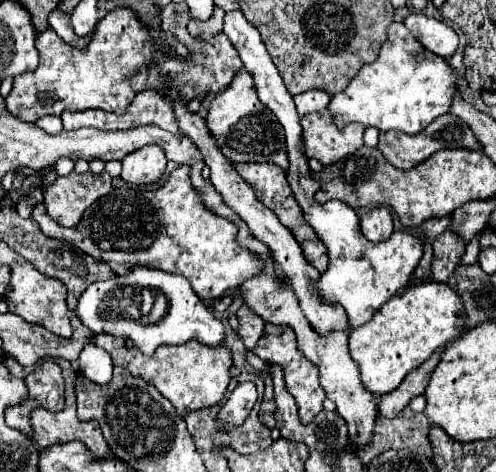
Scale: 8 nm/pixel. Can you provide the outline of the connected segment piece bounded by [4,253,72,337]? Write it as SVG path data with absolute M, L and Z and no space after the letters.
M18 253L14 255L14 261L12 261L10 267L12 267L12 279L10 279L8 291L4 295L6 301L8 301L10 313L20 315L28 323L42 325L42 327L46 327L48 331L52 331L60 337L70 337L72 335L72 325L70 325L70 317L68 317L68 307L66 307L66 287L64 287L64 283L60 283L58 279L44 277L30 261L20 257Z

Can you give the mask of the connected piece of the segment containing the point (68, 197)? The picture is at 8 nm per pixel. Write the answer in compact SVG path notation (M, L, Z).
M72 171L68 177L58 177L56 183L46 189L44 205L56 223L76 227L76 223L82 219L82 213L112 189L110 181L112 177L108 173L92 175L88 171L78 175Z

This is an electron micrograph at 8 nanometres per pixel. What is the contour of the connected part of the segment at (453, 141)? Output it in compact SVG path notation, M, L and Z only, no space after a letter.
M450 113L434 119L434 123L430 127L426 127L424 131L420 131L418 135L404 135L400 131L384 131L384 133L380 133L380 141L378 141L378 149L382 151L382 155L398 169L412 169L418 163L426 161L432 153L436 153L440 149L452 149L452 147L480 149L480 143L476 141L472 129L462 119L458 119L456 115L450 115Z

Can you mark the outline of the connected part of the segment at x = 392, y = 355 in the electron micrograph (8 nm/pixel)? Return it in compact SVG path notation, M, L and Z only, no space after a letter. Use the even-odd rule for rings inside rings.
M418 281L396 299L390 299L364 325L350 331L350 355L362 371L364 387L374 395L392 393L404 377L420 367L438 347L464 333L464 305L446 283Z

